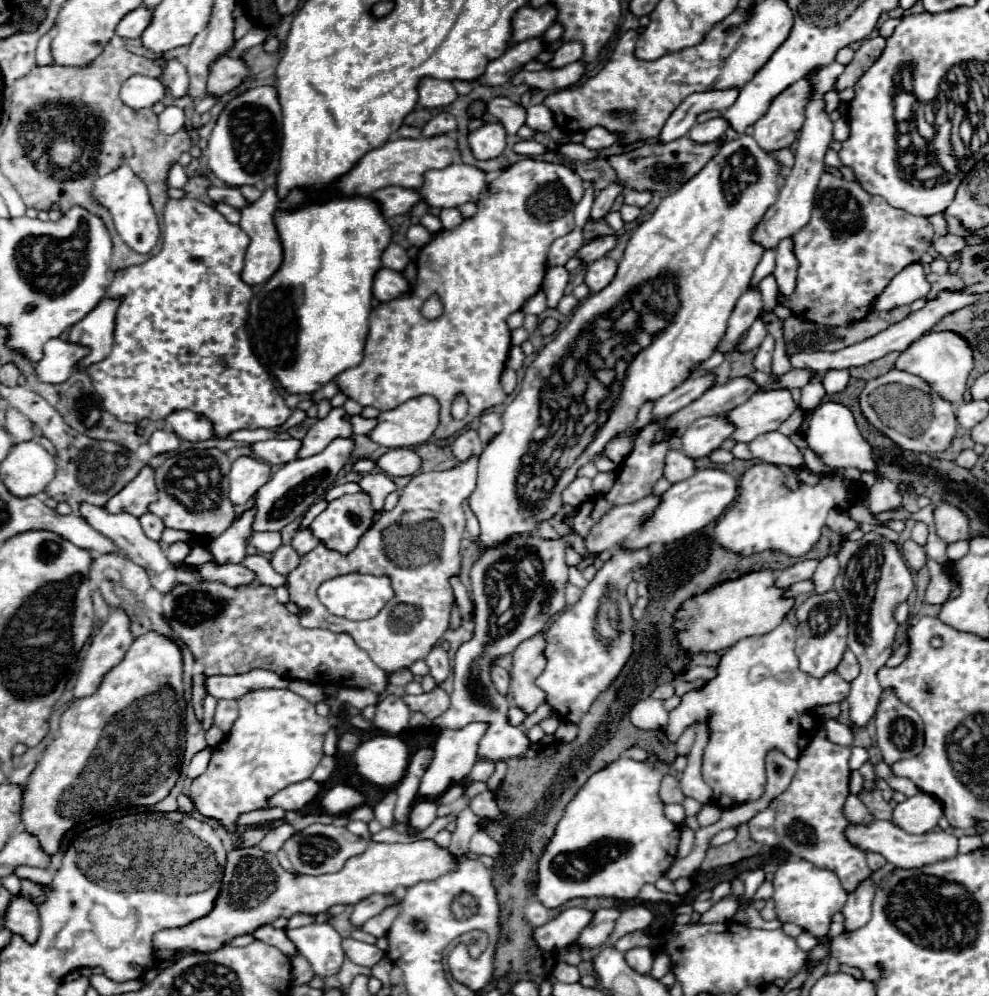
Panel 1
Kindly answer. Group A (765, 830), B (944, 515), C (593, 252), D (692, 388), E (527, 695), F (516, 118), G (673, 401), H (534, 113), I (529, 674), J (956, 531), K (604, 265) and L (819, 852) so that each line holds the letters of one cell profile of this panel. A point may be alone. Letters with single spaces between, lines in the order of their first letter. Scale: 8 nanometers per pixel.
A L
B J
C
D G
E I
F
H
K

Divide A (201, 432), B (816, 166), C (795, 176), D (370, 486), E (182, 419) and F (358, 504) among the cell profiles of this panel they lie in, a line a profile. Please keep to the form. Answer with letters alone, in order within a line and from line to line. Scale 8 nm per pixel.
A E
B C
D
F

